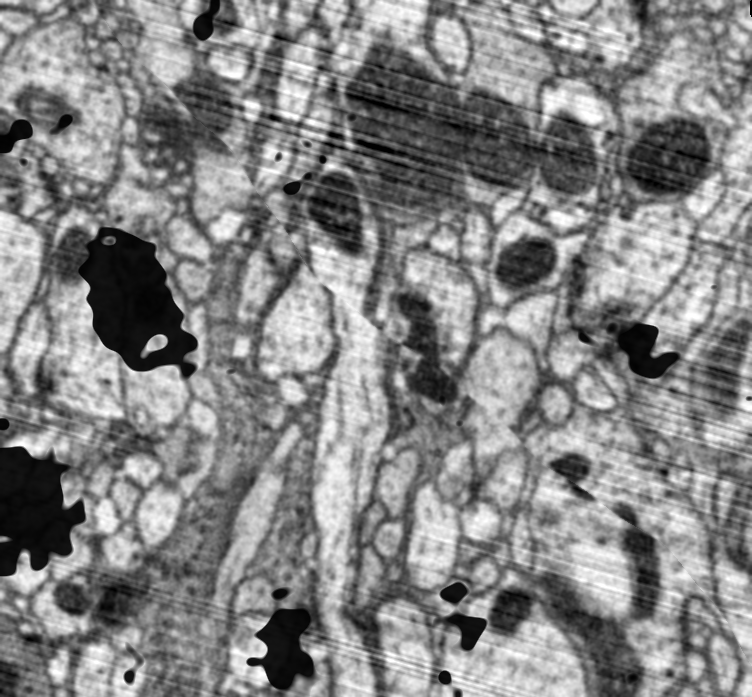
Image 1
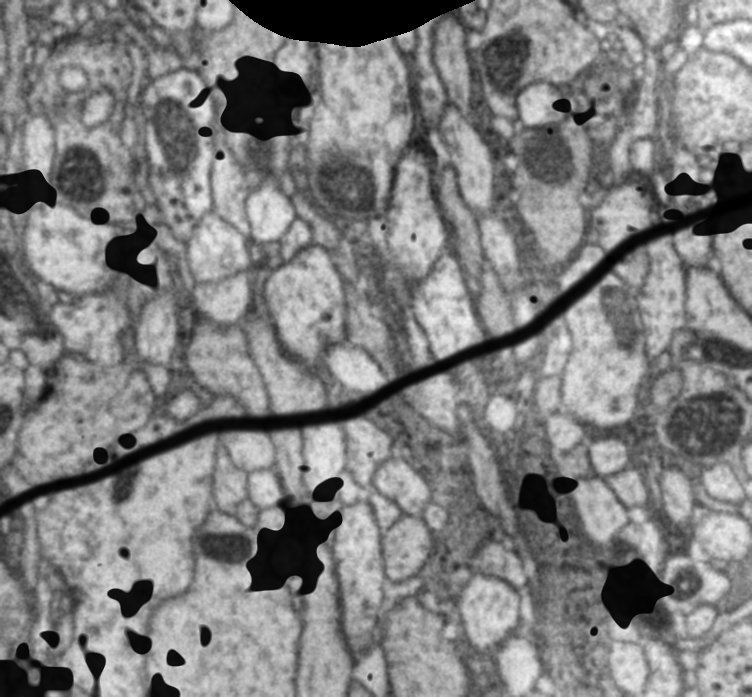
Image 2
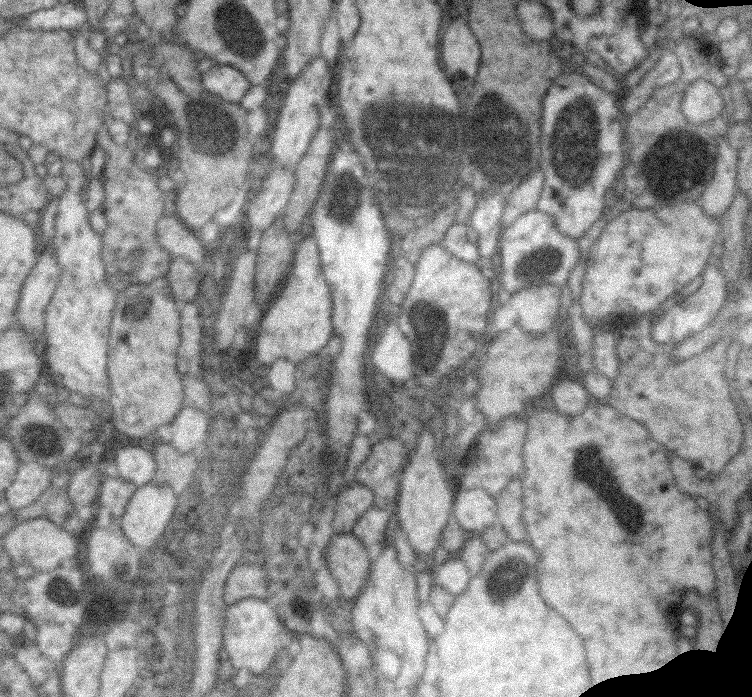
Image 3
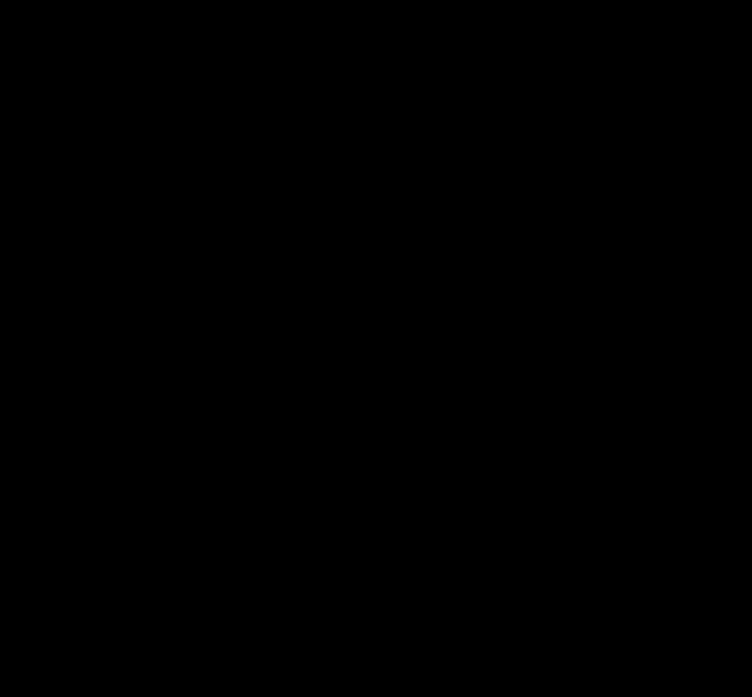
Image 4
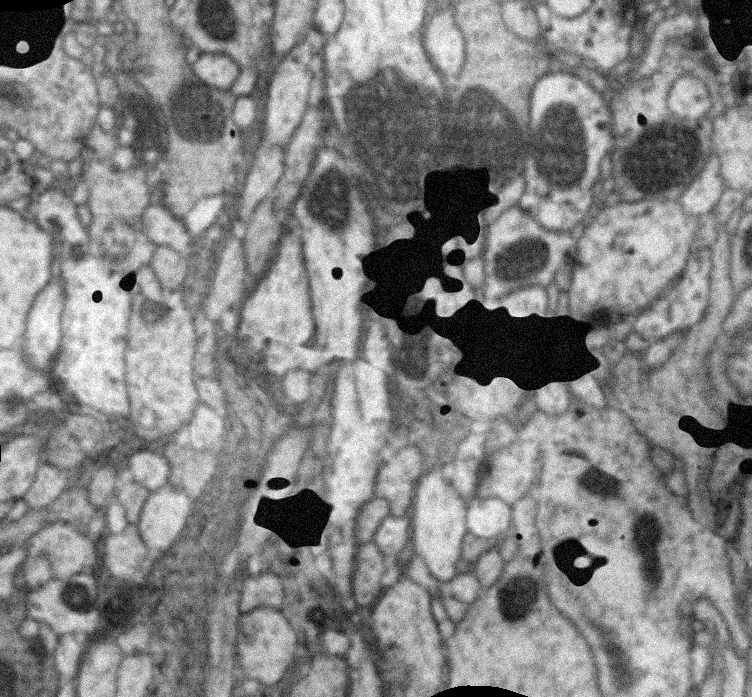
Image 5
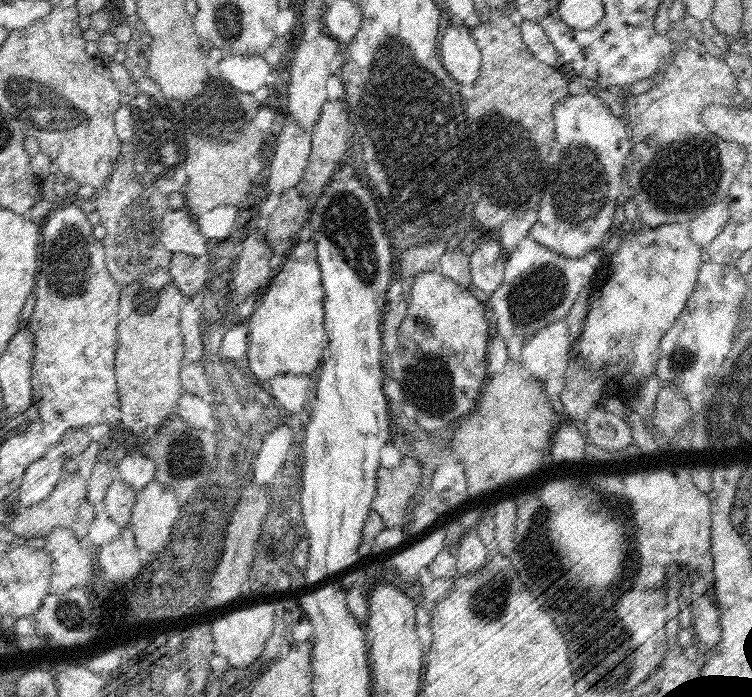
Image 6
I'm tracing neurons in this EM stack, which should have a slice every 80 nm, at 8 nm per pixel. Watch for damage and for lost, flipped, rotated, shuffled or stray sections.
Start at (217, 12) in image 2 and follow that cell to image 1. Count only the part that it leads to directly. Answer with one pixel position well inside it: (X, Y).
(526, 21)

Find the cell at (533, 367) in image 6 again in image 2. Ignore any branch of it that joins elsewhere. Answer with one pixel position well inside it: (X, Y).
(226, 302)

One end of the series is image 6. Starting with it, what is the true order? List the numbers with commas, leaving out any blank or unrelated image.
6, 1, 5, 3, 2

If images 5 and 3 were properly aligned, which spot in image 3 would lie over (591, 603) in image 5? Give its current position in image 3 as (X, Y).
(576, 596)

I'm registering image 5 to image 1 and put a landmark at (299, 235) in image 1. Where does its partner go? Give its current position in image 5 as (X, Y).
(293, 237)

